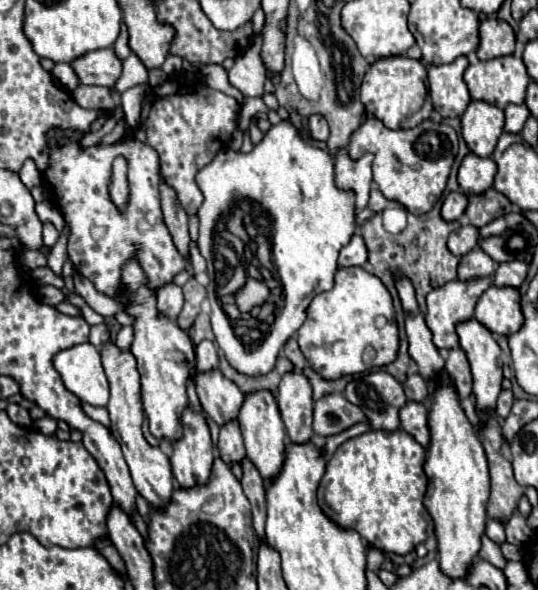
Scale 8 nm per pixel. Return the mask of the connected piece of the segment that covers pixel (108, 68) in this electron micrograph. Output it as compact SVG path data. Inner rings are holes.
M100 48L86 52L70 62L74 74L80 84L96 84L96 86L114 86L122 72L122 62L114 56L112 48Z

